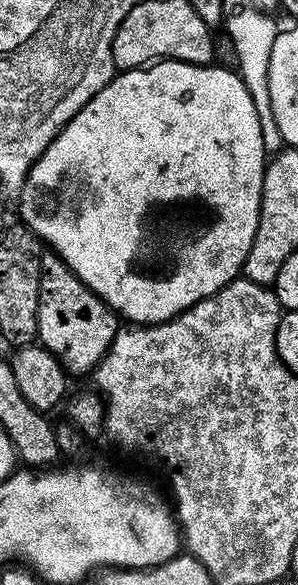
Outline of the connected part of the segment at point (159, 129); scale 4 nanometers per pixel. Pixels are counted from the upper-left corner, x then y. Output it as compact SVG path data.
M161 60L143 68L129 68L113 75L112 81L103 88L50 142L50 146L32 164L24 185L18 190L20 196L19 219L45 245L51 246L56 255L62 257L66 266L92 291L112 307L117 317L126 319L133 325L163 324L172 320L179 312L185 312L207 296L212 296L219 288L241 275L246 254L254 242L258 230L260 195L266 153L262 146L262 130L258 126L258 114L250 94L240 81L239 75L231 67L216 68L206 64L187 64L185 60Z

